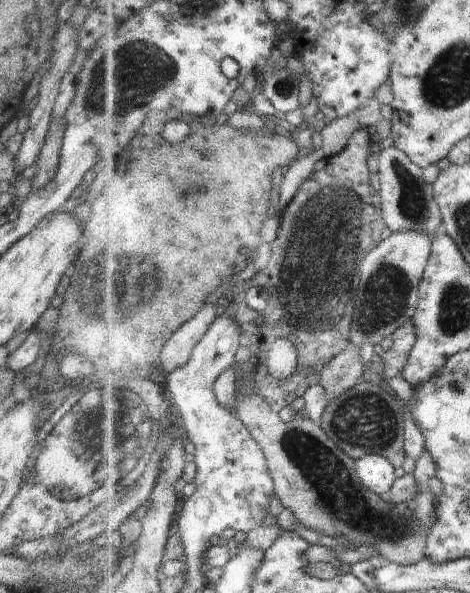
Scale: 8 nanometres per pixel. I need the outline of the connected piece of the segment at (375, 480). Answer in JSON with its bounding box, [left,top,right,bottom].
[358,454,396,496]

